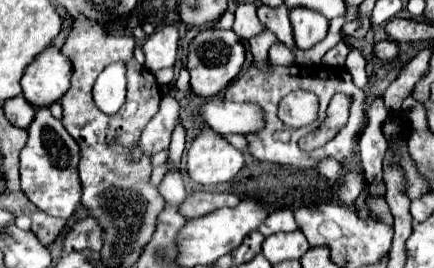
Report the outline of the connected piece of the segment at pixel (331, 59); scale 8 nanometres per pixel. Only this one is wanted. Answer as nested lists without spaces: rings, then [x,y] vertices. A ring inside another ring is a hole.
[[[338,42],[332,50],[328,50],[322,58],[322,64],[324,66],[342,66],[344,60],[346,60],[346,54],[348,54],[348,44],[346,42]]]

